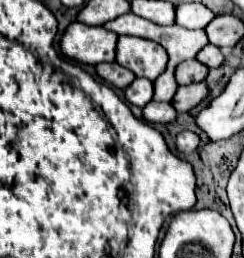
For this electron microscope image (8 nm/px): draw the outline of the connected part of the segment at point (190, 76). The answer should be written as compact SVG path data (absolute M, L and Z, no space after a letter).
M188 59L176 67L176 81L178 85L190 85L190 83L206 79L208 71L210 69L204 67L204 63L200 63L198 59Z

